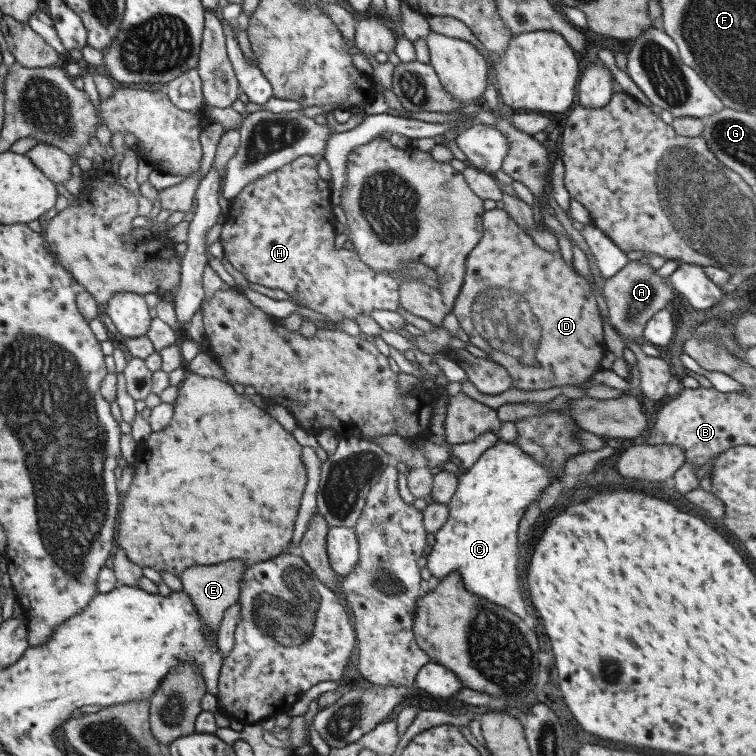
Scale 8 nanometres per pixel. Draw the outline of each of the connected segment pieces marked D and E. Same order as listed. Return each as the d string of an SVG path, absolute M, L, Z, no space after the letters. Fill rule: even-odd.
M492 209L484 211L483 214L483 233L478 244L468 253L465 260L466 270L460 294L455 298L453 313L456 315L461 326L460 331L465 333L470 342L474 346L478 346L486 351L492 361L501 364L506 368L513 380L512 388L520 388L520 390L544 390L554 386L562 386L570 384L572 386L580 386L590 379L596 372L604 370L601 366L601 360L607 351L603 337L602 321L600 320L600 310L598 302L591 288L591 284L572 267L571 262L563 259L560 251L548 252L540 248L534 239L526 234L526 232L517 225L509 217L505 209Z
M230 560L227 563L194 566L184 570L181 576L183 588L195 604L201 616L200 622L202 622L202 626L210 632L210 634L204 634L205 636L210 636L210 638L207 638L207 640L210 640L209 643L216 643L216 635L220 630L220 624L222 624L226 609L238 600L240 596L240 583L244 578L246 569L246 565L242 560Z

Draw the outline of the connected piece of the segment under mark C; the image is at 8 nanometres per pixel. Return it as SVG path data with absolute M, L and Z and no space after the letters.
M499 440L494 446L485 450L480 458L465 472L461 472L459 476L459 483L457 484L456 493L453 494L452 499L448 506L448 521L444 523L444 526L436 532L435 538L436 541L432 546L429 547L427 554L422 560L422 564L430 570L433 576L438 577L440 580L444 578L446 575L450 575L451 572L457 572L458 575L461 576L464 581L466 590L473 592L474 595L481 596L482 599L486 599L492 601L496 605L500 605L501 607L508 608L508 610L512 610L514 614L518 614L520 618L528 618L528 606L526 606L526 600L522 598L522 590L520 590L520 580L518 580L518 553L520 552L520 548L518 548L518 528L520 519L524 517L524 511L532 505L532 503L538 503L540 501L540 497L542 496L542 491L546 490L551 484L554 482L558 482L564 473L555 473L554 471L549 471L545 468L542 463L537 463L536 459L529 457L528 453L525 453L521 450L521 448L514 442L504 442Z

